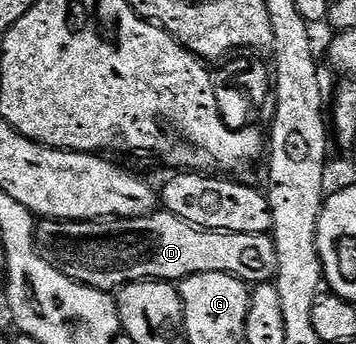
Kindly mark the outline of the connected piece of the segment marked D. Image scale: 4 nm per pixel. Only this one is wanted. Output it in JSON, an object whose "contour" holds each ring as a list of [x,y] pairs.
{"contour":[[[164,209],[134,219],[42,219],[33,240],[43,261],[55,265],[59,273],[110,293],[127,283],[180,281],[199,273],[227,273],[250,285],[272,283],[277,277],[272,234],[204,231]]]}

